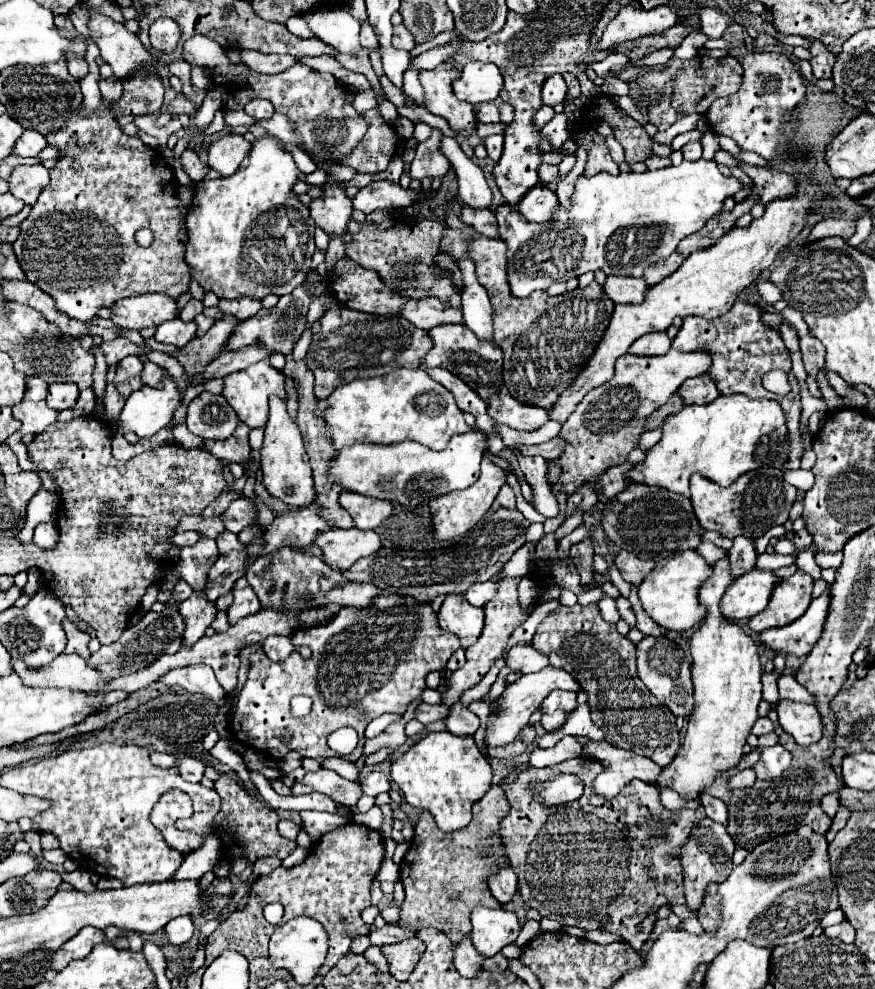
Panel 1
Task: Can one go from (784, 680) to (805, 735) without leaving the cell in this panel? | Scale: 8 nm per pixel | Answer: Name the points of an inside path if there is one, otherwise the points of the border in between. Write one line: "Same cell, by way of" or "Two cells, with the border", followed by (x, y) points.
Two cells, with the border (780, 699), (790, 699), (791, 701), (807, 702), (814, 704)

